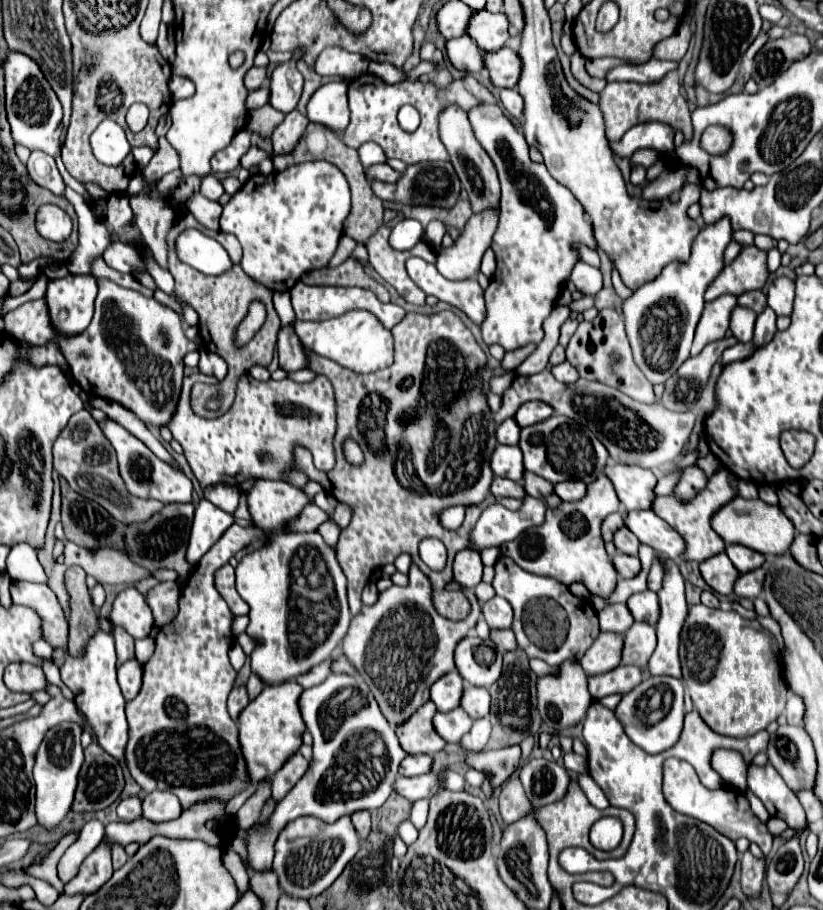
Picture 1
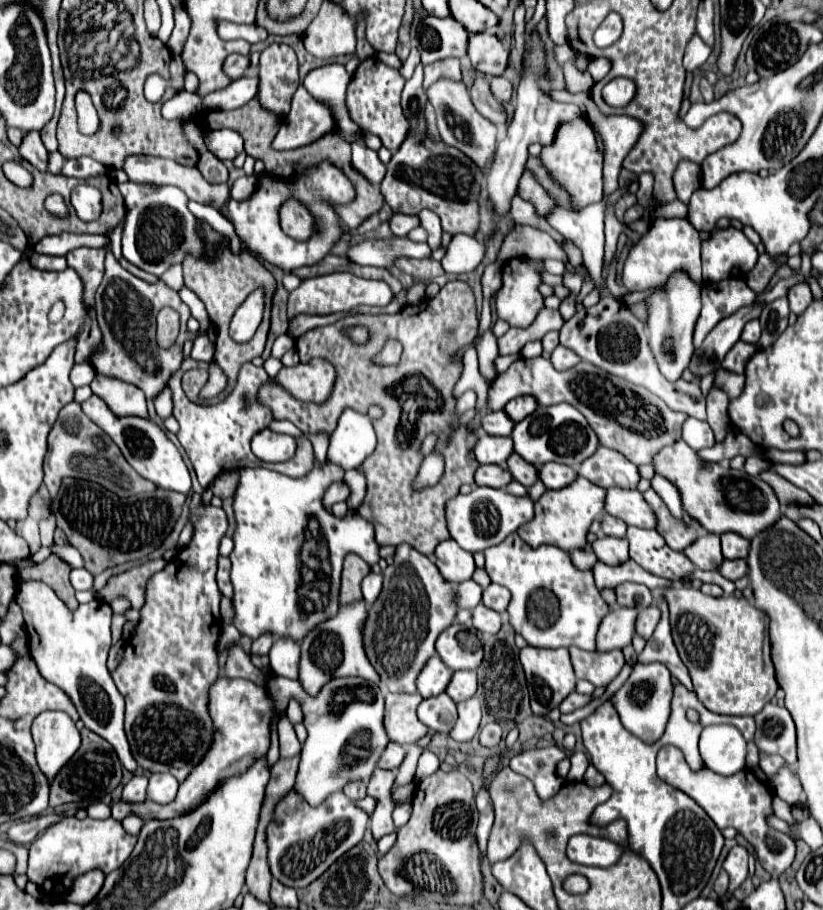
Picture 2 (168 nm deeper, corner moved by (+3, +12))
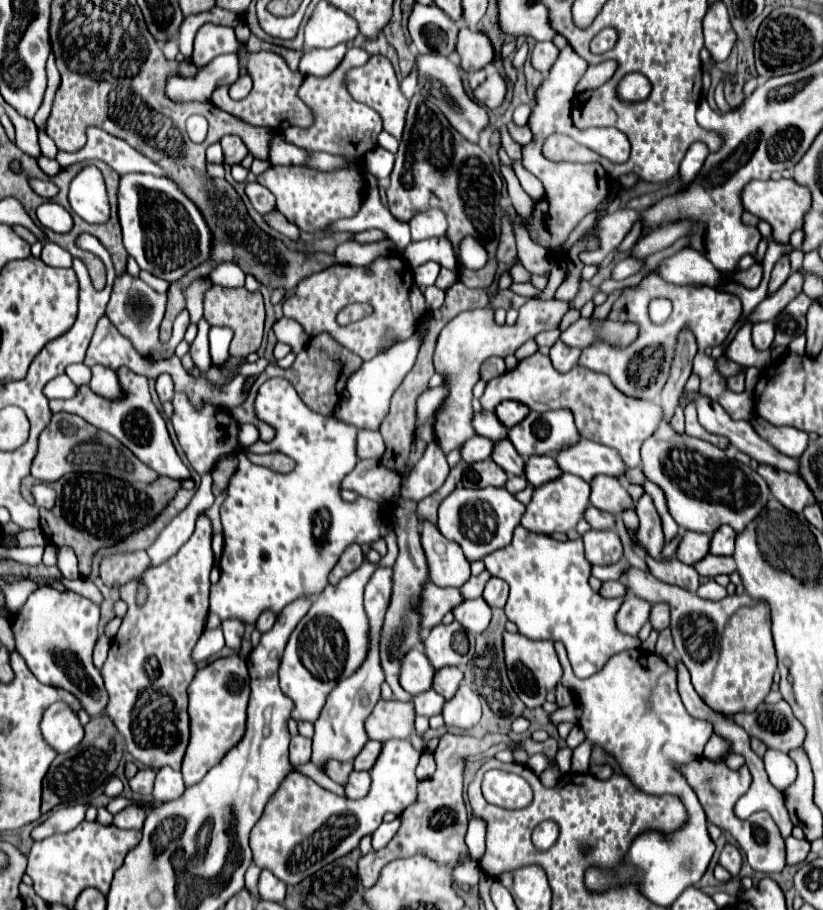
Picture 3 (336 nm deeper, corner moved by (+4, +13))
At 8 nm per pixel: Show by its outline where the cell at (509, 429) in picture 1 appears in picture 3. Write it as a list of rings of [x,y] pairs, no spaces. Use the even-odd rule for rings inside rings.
[[[478,411],[478,413],[474,413],[472,427],[474,427],[476,435],[488,437],[492,441],[506,439],[506,427],[498,421],[498,417],[492,411]]]

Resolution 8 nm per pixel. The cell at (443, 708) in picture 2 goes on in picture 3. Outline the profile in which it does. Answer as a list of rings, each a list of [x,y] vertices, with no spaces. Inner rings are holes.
[[[424,691],[424,695],[414,695],[412,703],[414,703],[414,711],[416,711],[418,715],[432,717],[432,715],[436,715],[436,713],[442,713],[444,697],[438,695],[436,691]]]

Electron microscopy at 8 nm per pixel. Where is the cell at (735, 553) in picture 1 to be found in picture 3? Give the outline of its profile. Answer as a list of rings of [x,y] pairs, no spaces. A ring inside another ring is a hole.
[[[728,525],[718,527],[710,539],[710,553],[712,555],[732,555],[734,553],[736,531]]]

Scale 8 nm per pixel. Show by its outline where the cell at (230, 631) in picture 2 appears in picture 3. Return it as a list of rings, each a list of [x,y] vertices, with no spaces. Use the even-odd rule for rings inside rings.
[[[212,629],[212,631],[204,631],[202,637],[198,639],[196,647],[192,649],[192,661],[202,663],[206,661],[210,655],[218,653],[224,647],[224,637],[222,637],[222,629]]]

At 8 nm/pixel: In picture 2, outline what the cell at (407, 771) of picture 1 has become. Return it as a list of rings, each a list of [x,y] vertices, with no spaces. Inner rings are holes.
[[[389,744],[379,760],[379,768],[387,768],[387,770],[397,770],[401,766],[405,758],[405,750],[399,744]]]

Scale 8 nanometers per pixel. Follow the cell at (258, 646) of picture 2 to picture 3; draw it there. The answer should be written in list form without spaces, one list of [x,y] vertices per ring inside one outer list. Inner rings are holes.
[[[264,611],[264,613],[258,617],[256,627],[258,627],[262,633],[266,633],[266,631],[270,631],[270,629],[272,629],[274,621],[276,621],[276,613],[274,613],[274,611]]]

